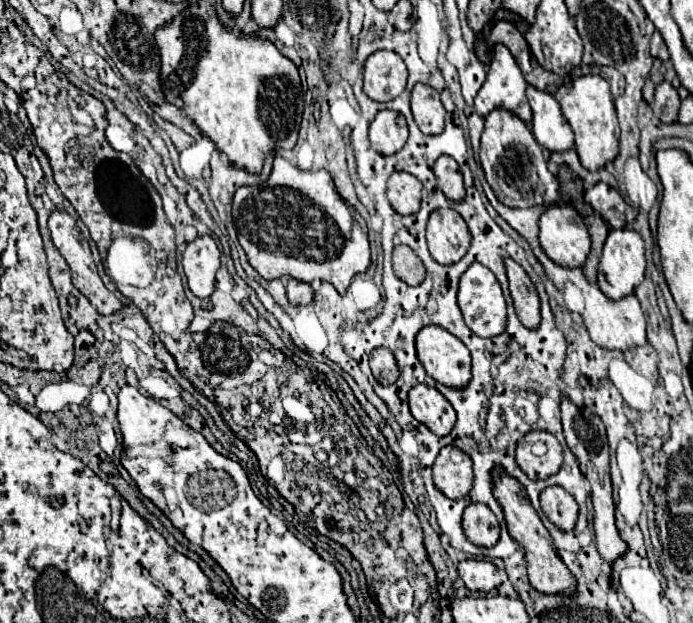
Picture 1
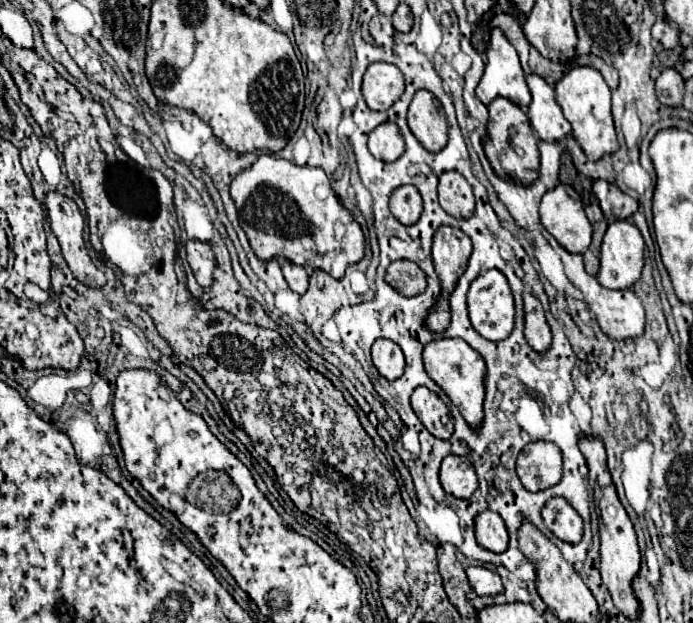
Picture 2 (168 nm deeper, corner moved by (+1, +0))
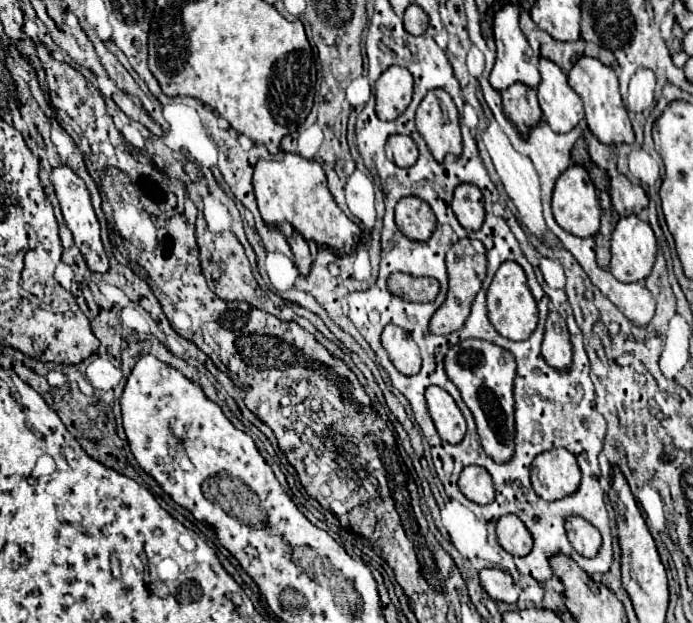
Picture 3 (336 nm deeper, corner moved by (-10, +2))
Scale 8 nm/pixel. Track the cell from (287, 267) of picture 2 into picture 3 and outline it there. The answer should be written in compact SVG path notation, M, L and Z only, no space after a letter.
M293 231L291 239L289 239L289 245L291 245L291 251L295 255L295 265L297 265L299 273L301 275L307 275L309 269L311 269L311 251L309 251L307 241L303 239L301 233L295 233Z

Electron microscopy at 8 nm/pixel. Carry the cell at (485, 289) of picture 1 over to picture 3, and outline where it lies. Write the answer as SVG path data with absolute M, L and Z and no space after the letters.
M505 261L497 269L493 283L487 291L487 309L489 309L489 319L491 319L493 327L507 339L525 341L535 331L537 321L539 321L539 309L537 309L537 303L531 295L529 285L527 285L525 271L521 269L519 263Z

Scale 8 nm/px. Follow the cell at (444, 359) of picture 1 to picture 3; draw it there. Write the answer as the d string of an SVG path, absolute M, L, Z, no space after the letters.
M467 339L449 349L445 357L445 371L449 379L461 391L463 401L471 409L477 421L477 433L481 437L485 453L495 463L507 463L515 455L515 399L513 399L513 379L515 379L515 357L507 349L483 341Z

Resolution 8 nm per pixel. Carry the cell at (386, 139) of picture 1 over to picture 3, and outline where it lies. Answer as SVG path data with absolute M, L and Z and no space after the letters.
M391 135L385 145L387 157L397 165L397 167L411 167L417 161L417 145L411 137L407 135Z

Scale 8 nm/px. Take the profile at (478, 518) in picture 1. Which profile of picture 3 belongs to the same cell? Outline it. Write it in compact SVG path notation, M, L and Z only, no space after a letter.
M505 515L499 519L497 539L499 545L515 557L525 557L527 553L531 553L531 545L533 545L531 533L523 525L523 521L515 515Z

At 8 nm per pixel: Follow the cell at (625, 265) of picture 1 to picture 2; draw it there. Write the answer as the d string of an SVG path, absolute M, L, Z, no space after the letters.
M614 221L602 241L598 283L606 289L628 289L642 273L644 239L636 225L628 221Z

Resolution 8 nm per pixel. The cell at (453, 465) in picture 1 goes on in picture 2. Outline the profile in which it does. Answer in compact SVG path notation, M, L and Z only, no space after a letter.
M446 455L440 465L440 485L448 495L458 499L470 499L478 487L476 471L468 457Z

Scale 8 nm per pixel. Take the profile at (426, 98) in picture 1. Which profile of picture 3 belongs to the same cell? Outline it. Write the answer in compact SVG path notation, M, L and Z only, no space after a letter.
M433 89L421 101L415 113L415 125L425 139L431 155L441 163L445 155L461 155L461 131L459 113L451 95L443 89Z

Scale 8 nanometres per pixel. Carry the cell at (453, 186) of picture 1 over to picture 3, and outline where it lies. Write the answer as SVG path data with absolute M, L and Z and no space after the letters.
M459 185L453 197L453 213L469 233L479 231L485 217L481 191L475 185Z

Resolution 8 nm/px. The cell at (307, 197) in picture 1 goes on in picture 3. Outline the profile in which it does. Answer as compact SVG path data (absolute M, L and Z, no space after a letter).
M287 153L279 161L259 161L255 165L253 187L265 223L281 227L283 221L289 221L307 241L327 245L339 255L343 253L345 245L355 247L359 243L361 229L337 207L327 189L327 177L317 161L295 153Z

